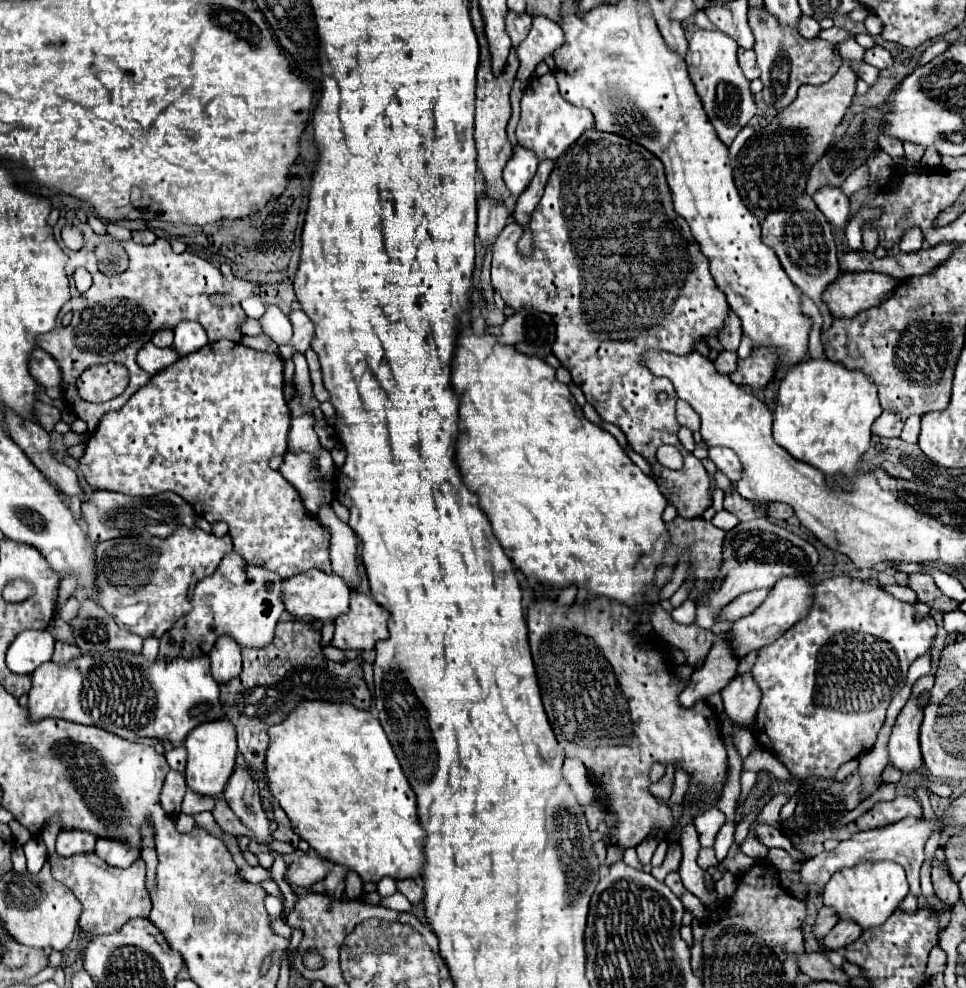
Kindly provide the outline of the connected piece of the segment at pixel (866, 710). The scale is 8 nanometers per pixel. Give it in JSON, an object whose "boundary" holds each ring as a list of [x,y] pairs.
{"boundary":[[[850,576],[822,580],[816,586],[810,614],[776,642],[760,648],[752,668],[754,680],[762,690],[762,702],[754,720],[754,738],[796,778],[834,778],[844,762],[858,758],[874,746],[890,700],[906,684],[908,666],[932,648],[934,638],[936,622],[932,614],[916,620],[916,608],[896,600],[882,586]]]}

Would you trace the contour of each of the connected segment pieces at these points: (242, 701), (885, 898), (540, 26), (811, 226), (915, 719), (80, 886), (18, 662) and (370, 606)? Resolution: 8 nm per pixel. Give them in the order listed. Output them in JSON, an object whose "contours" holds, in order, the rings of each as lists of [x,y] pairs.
{"contours":[[[[294,620],[278,622],[274,640],[262,650],[242,650],[244,668],[240,678],[220,684],[220,702],[224,706],[224,716],[232,720],[238,732],[238,750],[244,754],[248,768],[262,774],[264,758],[268,748],[266,728],[282,722],[300,700],[332,700],[348,702],[360,710],[372,706],[372,698],[362,674],[360,660],[350,660],[344,664],[330,662],[322,654],[320,630],[312,624]]],[[[892,860],[884,862],[858,862],[858,866],[838,870],[824,886],[824,904],[834,906],[840,920],[854,920],[864,930],[880,926],[890,918],[894,908],[908,894],[904,868]]],[[[534,16],[528,38],[516,50],[520,58],[520,70],[516,78],[528,84],[530,76],[534,76],[536,64],[542,62],[546,56],[550,56],[556,48],[560,48],[562,42],[564,42],[564,32],[556,22],[544,16]]],[[[802,194],[796,200],[792,210],[780,210],[776,214],[770,214],[762,222],[762,242],[776,252],[776,256],[778,256],[784,272],[792,280],[792,284],[802,294],[806,294],[808,298],[812,298],[818,304],[824,320],[826,320],[826,316],[832,318],[828,314],[826,304],[822,302],[822,292],[840,274],[838,250],[836,250],[832,226],[824,218],[824,214],[818,210],[814,200],[808,194]]],[[[926,674],[922,676],[914,688],[912,688],[912,696],[906,702],[906,706],[902,708],[890,742],[888,742],[888,752],[890,752],[890,764],[896,766],[898,770],[906,772],[914,772],[922,766],[922,754],[920,754],[920,724],[922,724],[922,704],[918,702],[918,698],[932,690],[934,686],[934,676]]],[[[96,852],[76,854],[72,858],[60,858],[58,854],[52,854],[50,864],[52,876],[66,884],[82,902],[84,912],[80,916],[80,930],[86,934],[112,934],[114,930],[120,930],[120,926],[130,918],[149,916],[152,903],[146,888],[146,865],[142,858],[124,870],[108,866],[96,856]]],[[[24,630],[6,652],[6,666],[16,674],[32,674],[54,652],[54,636],[48,630]]],[[[356,592],[350,600],[350,610],[336,618],[332,646],[342,650],[374,650],[378,640],[388,638],[388,610],[380,608],[368,594]]]]}

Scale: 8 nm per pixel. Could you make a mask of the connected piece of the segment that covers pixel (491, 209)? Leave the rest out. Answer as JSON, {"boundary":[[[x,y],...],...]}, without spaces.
{"boundary":[[[484,190],[478,194],[477,204],[477,236],[482,244],[490,244],[496,240],[500,230],[508,224],[508,210],[504,202],[500,206],[492,206],[488,198],[484,198]]]}

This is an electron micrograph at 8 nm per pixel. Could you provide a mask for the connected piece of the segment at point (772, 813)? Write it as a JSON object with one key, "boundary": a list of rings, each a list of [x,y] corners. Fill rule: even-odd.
{"boundary":[[[776,794],[766,806],[764,806],[764,810],[762,810],[762,814],[758,816],[758,820],[754,822],[754,824],[772,824],[772,826],[778,826],[778,822],[780,822],[780,808],[784,806],[788,802],[788,794]]]}

